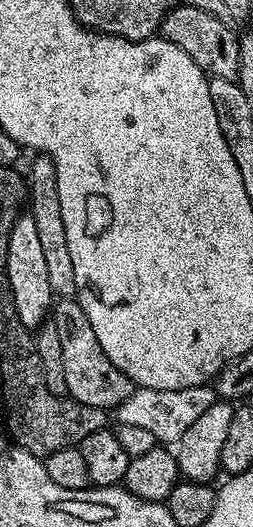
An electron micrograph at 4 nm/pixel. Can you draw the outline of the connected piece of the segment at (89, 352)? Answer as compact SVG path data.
M61 299L52 306L51 320L59 327L59 343L63 343L63 379L67 379L68 396L87 407L116 410L131 396L135 386L133 380L107 359L103 347L99 347L99 339L95 339L95 331L87 323L87 311L83 311L76 299Z

